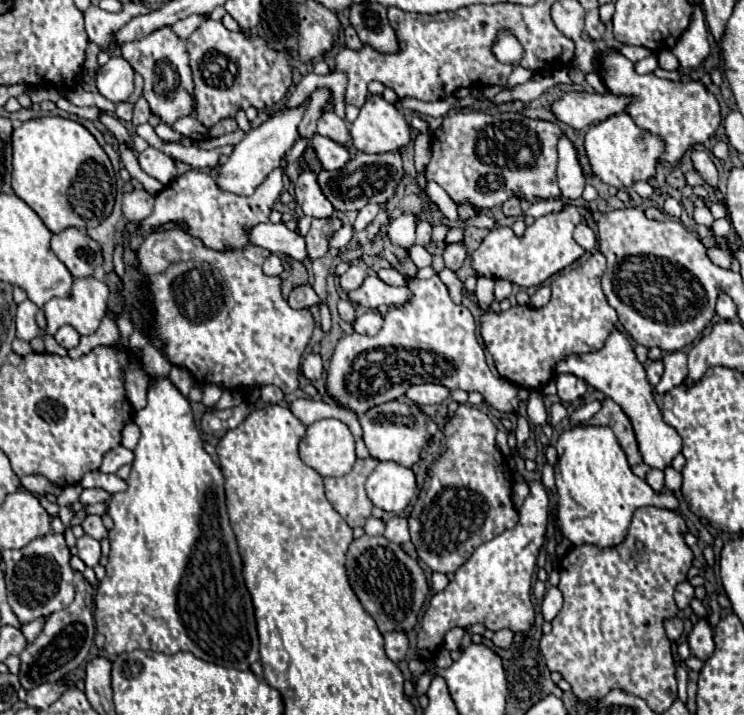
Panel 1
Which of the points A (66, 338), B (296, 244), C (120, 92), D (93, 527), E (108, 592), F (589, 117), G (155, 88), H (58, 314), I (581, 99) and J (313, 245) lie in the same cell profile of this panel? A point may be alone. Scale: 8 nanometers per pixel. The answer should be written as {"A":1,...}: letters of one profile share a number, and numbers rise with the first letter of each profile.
{"A":1,"B":2,"C":3,"D":4,"E":5,"F":6,"G":7,"H":8,"I":6,"J":9}

